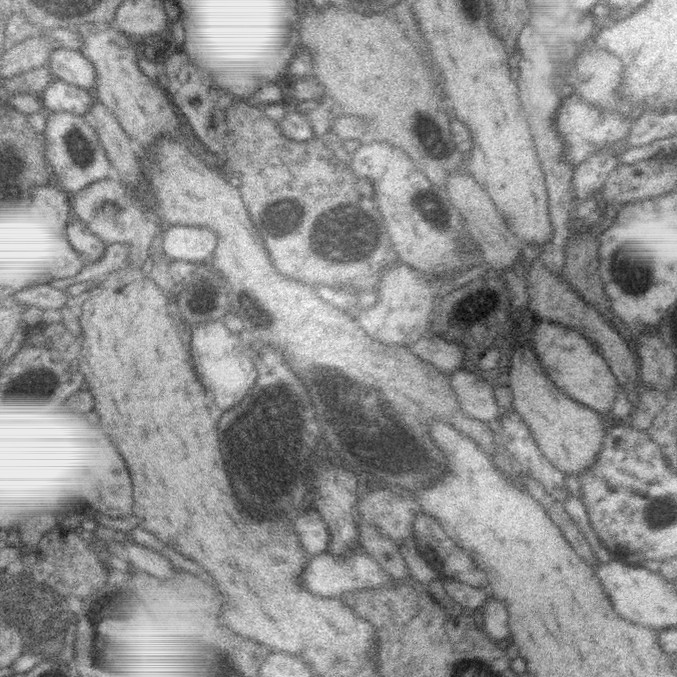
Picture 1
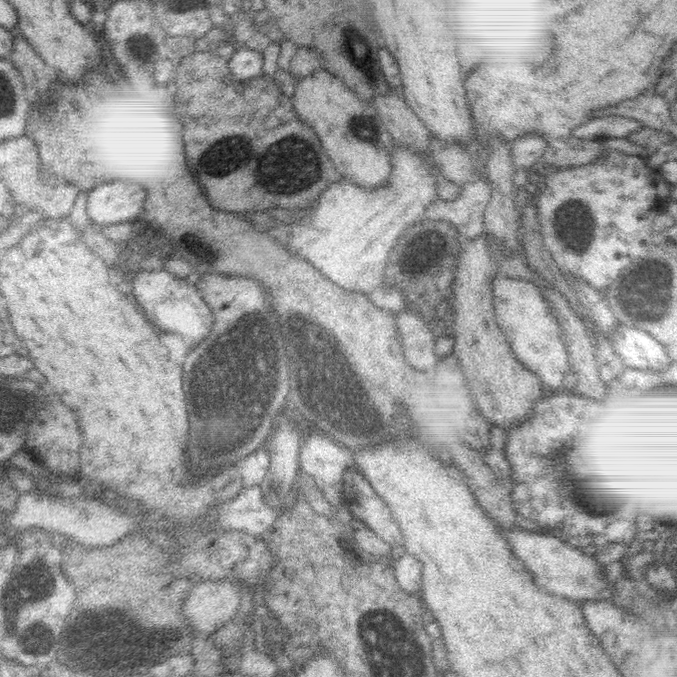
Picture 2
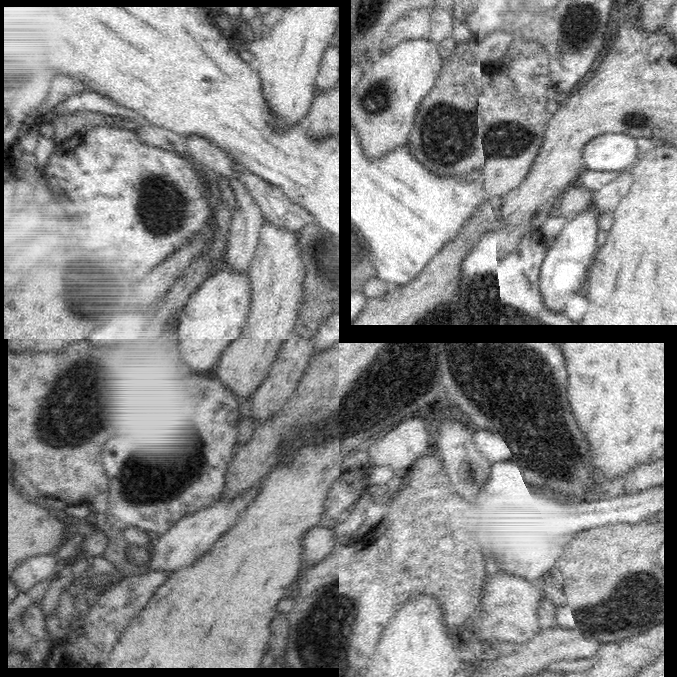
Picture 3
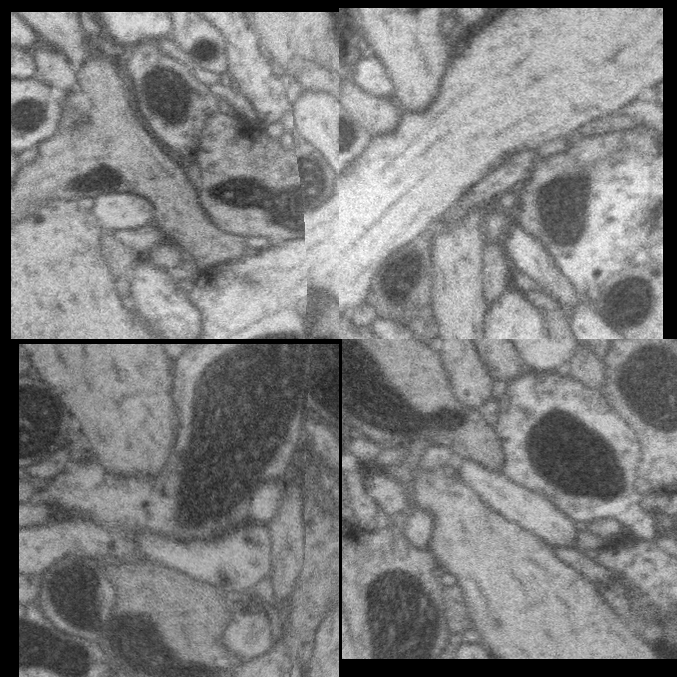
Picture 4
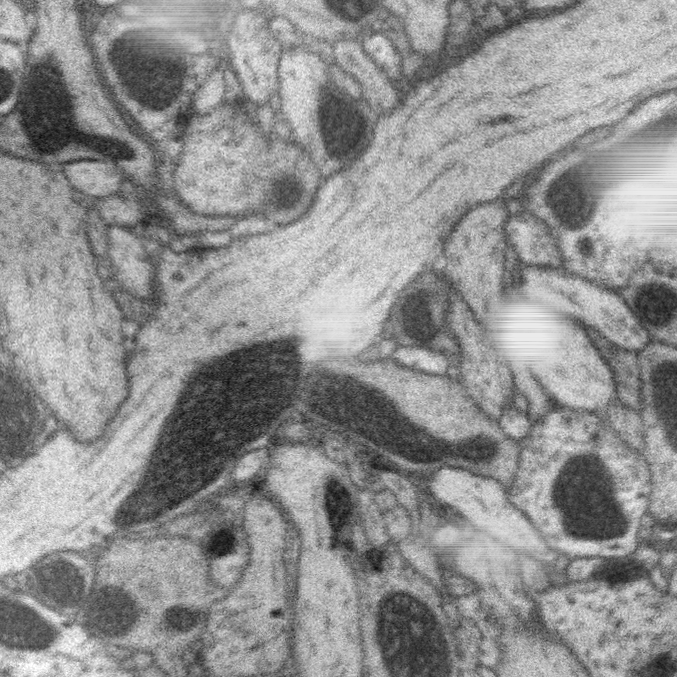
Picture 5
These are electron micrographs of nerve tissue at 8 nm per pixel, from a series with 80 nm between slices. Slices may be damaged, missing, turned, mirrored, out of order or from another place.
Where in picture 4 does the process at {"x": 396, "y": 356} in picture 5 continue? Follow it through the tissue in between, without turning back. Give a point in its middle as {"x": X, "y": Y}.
{"x": 397, "y": 338}

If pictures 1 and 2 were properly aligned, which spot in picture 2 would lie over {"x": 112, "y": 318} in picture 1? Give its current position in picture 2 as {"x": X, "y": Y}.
{"x": 43, "y": 287}

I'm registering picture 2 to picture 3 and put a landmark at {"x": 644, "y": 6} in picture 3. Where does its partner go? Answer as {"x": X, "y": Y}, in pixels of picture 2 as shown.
{"x": 66, "y": 42}

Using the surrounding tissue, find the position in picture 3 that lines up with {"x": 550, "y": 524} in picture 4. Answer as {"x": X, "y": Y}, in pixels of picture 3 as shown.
{"x": 186, "y": 542}

